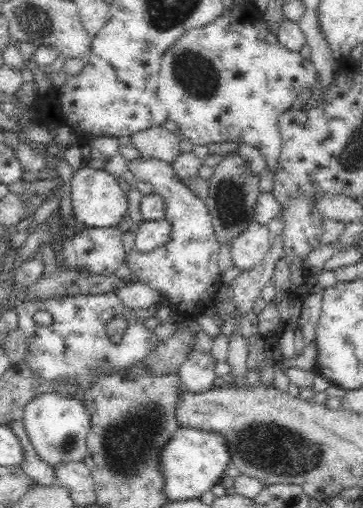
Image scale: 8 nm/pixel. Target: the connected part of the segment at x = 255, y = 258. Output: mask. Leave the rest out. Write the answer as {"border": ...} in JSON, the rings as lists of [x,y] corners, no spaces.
{"border":[[[251,222],[239,236],[230,243],[230,254],[233,264],[240,271],[246,271],[263,262],[272,240],[269,239],[267,225]]]}

